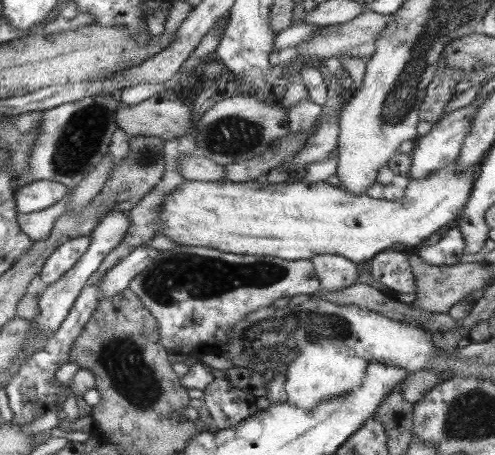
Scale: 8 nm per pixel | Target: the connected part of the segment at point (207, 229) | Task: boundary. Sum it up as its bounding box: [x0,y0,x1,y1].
[156,163,478,266]

